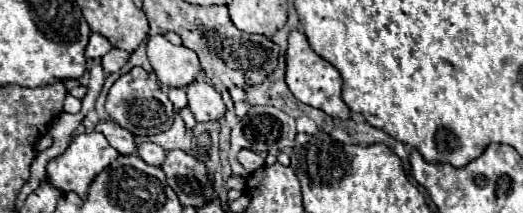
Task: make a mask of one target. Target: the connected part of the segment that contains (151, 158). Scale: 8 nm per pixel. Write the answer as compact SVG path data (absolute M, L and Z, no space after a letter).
M143 142L139 144L137 148L137 154L151 166L161 166L163 160L165 160L165 150L159 146L159 144L153 144L153 142Z

